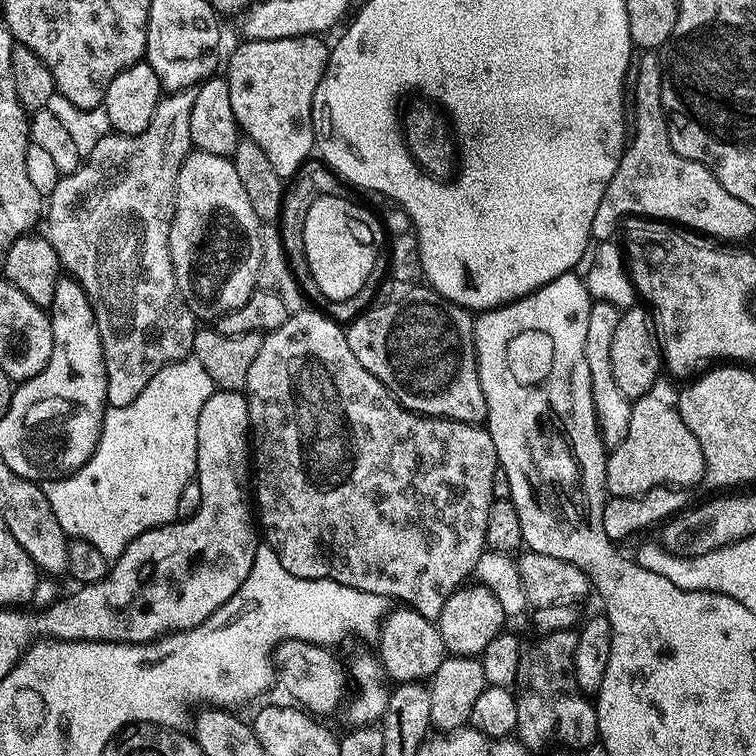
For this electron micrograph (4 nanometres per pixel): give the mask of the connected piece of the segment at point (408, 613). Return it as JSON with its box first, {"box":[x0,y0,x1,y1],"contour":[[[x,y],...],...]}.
{"box":[378,606,446,684],"contour":[[[396,606],[388,612],[380,623],[378,642],[380,665],[389,681],[396,684],[405,684],[411,680],[427,681],[434,670],[442,666],[446,655],[439,627],[407,606]]]}

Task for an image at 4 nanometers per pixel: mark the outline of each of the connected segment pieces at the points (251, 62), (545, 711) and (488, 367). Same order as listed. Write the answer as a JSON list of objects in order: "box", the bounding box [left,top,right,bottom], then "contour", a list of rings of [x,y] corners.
[{"box":[226,35,330,178],"contour":[[[319,35],[277,38],[274,41],[254,41],[245,39],[232,52],[228,60],[226,79],[230,86],[230,102],[234,118],[241,133],[253,140],[270,158],[270,163],[281,178],[291,178],[313,155],[316,148],[316,131],[312,125],[312,103],[314,90],[322,82],[330,55],[329,45],[322,42]]]},{"box":[515,628,598,750],"contour":[[[567,628],[551,632],[541,637],[541,644],[532,661],[527,661],[526,671],[522,676],[524,693],[519,693],[518,722],[515,739],[527,748],[539,750],[543,744],[553,740],[560,748],[586,749],[593,747],[598,740],[598,714],[596,705],[584,697],[580,689],[580,680],[576,677],[576,651],[580,648],[580,636],[576,628]]]},{"box":[474,271,608,562],"contour":[[[575,271],[562,274],[521,300],[512,300],[501,308],[481,311],[474,320],[478,374],[482,382],[482,394],[488,407],[486,427],[490,438],[494,438],[496,463],[506,472],[509,479],[511,502],[514,510],[518,510],[518,522],[522,522],[524,544],[538,554],[550,554],[550,558],[562,558],[562,562],[568,562],[568,548],[588,548],[588,528],[602,528],[602,510],[606,503],[604,479],[608,465],[608,452],[606,447],[604,448],[606,440],[596,414],[594,394],[590,386],[590,366],[586,362],[586,325],[590,322],[590,310],[594,301],[583,279],[576,275]]]}]

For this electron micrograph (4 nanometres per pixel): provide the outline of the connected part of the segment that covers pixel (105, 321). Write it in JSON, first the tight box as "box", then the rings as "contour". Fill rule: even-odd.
{"box":[46,88,198,408],"contour":[[[185,88],[182,92],[174,92],[165,95],[160,105],[154,110],[154,118],[150,118],[150,126],[133,136],[109,134],[102,138],[93,152],[81,163],[80,169],[71,174],[61,175],[58,186],[54,186],[52,195],[46,200],[46,235],[54,246],[54,250],[60,259],[60,267],[67,275],[71,276],[86,290],[86,298],[90,298],[90,306],[94,310],[94,322],[98,322],[98,338],[102,338],[102,354],[106,362],[106,394],[108,395],[108,408],[121,408],[130,406],[142,390],[146,390],[150,378],[158,374],[166,365],[173,364],[175,360],[185,359],[191,353],[194,334],[198,330],[196,315],[190,309],[184,307],[180,293],[176,290],[174,278],[174,266],[170,258],[170,226],[174,218],[174,206],[176,205],[176,183],[178,182],[178,170],[189,152],[193,151],[190,138],[190,112],[194,110],[196,88]]]}

